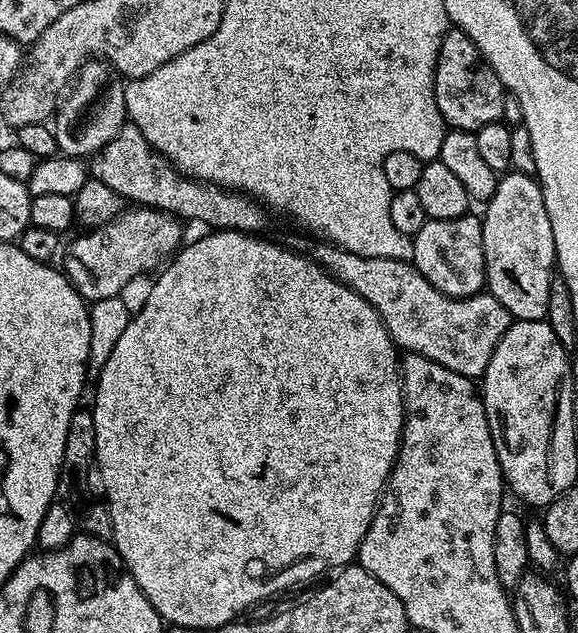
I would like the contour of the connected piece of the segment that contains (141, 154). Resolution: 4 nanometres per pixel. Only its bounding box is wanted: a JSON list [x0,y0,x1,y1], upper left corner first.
[88,121,268,233]

